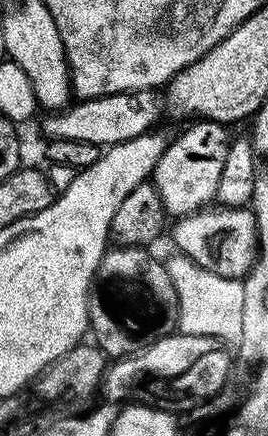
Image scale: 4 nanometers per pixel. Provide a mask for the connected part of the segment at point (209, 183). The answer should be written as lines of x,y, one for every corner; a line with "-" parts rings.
198,120
189,126
190,129
182,137
177,137
174,141
172,138
166,144
163,155
151,174
152,185
161,196
165,212
169,215
196,213
208,206
216,198
219,175
223,175
223,159
227,159
231,137
230,134
225,134
227,129
224,124

